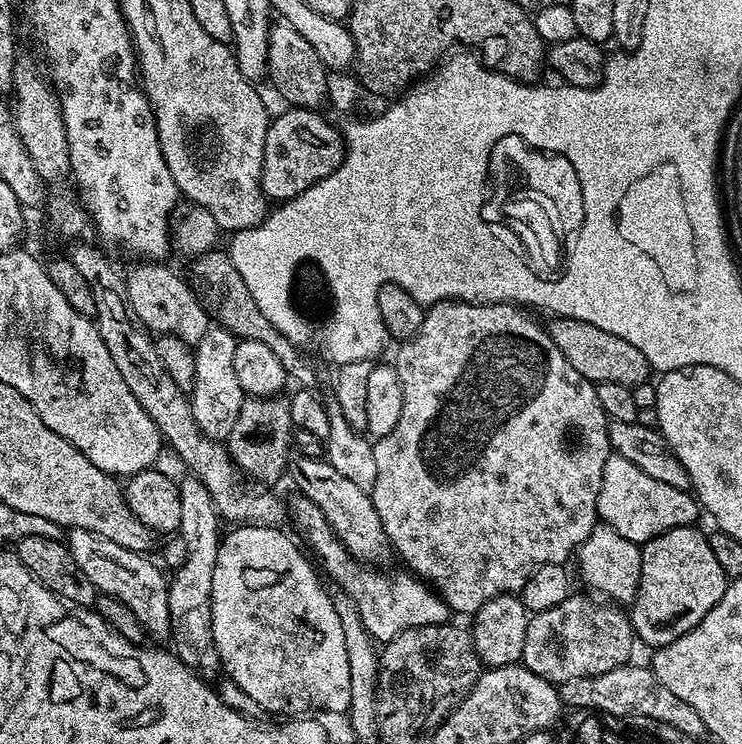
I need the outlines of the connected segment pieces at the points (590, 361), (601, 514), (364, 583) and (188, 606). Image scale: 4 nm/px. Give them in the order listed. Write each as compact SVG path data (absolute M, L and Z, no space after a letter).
M552 316L546 324L548 337L566 354L566 362L582 374L582 378L598 385L602 382L618 382L618 386L634 389L639 384L649 383L650 369L646 358L630 342L618 338L618 334L610 334L599 326L590 326L590 322L578 322L578 318Z
M613 454L606 458L606 466L602 466L596 514L603 523L618 530L622 538L630 538L630 542L642 546L666 530L695 525L696 519L702 516L702 509L691 491L666 486L666 482L658 482L658 478L650 478L650 474L638 470L634 462Z
M299 494L287 497L286 516L290 524L292 520L293 526L296 527L295 535L299 537L303 547L310 553L311 559L318 565L319 571L329 581L332 579L340 587L339 591L350 598L350 602L354 602L362 618L362 626L371 634L377 645L386 645L394 638L398 638L398 634L411 628L449 623L448 603L440 599L435 591L430 590L425 581L407 570L394 573L391 580L390 577L383 576L380 570L373 570L361 560L355 560L350 550L342 546L338 534L334 534L326 514L322 514L322 510L310 498Z
M195 478L181 479L179 481L180 497L182 498L182 522L178 535L186 542L186 562L182 562L180 568L171 573L168 581L168 597L170 598L170 622L172 634L170 637L171 647L176 657L182 663L195 672L202 679L212 682L221 675L220 655L218 646L214 642L214 626L212 625L212 583L214 582L214 562L218 562L218 550L222 539L222 521L216 513L214 498L210 498L210 490L202 486L202 482Z

